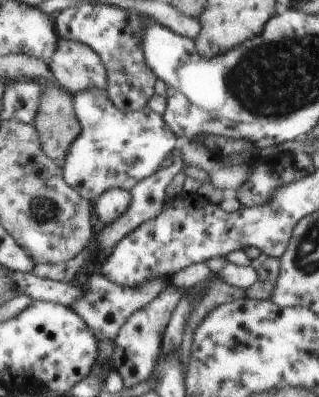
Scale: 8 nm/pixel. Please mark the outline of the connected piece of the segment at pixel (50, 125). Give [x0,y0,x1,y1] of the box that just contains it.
[33,87,80,163]

